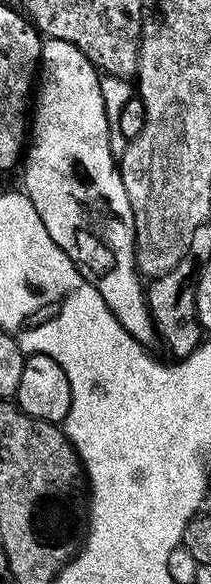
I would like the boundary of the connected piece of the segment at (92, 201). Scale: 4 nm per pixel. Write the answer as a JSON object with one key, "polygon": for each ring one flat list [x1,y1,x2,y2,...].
{"polygon":[[45,39,41,44,39,86,35,91,35,106,31,111,31,142,23,159,25,187,23,194,35,205,39,221,47,225,51,241,71,257,71,261,83,273,83,277,107,301,107,309,115,313,119,325,135,337,135,341,152,345,158,342,157,326,149,312,147,287,137,269,137,238,133,232,135,219,131,213,131,201,127,201,127,189,123,189,123,177,118,160,109,144,111,132,107,113,103,109,101,75,92,61,71,41]]}

